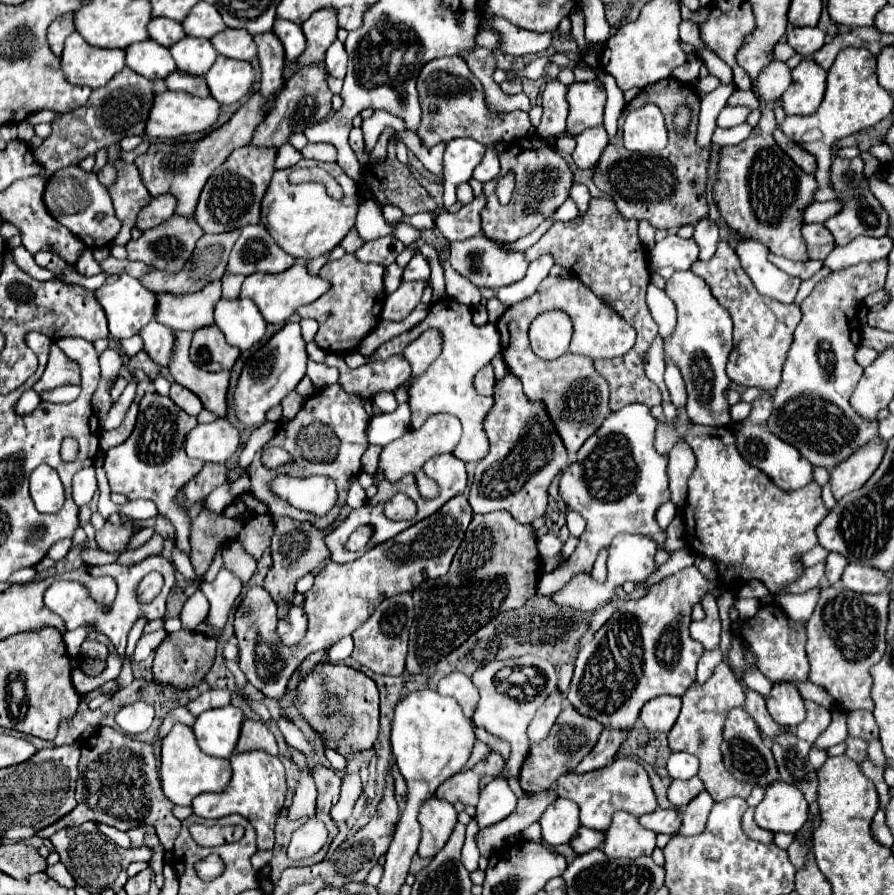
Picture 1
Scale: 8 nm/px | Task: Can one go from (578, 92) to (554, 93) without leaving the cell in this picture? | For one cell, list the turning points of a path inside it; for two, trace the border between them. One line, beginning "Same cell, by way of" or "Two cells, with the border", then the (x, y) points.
Two cells, with the border (566, 132), (567, 119), (569, 114), (569, 104), (566, 98), (568, 86)

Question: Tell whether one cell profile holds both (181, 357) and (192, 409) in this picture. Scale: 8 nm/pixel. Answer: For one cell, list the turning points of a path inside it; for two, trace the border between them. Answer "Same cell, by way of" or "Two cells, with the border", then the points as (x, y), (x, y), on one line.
Two cells, with the border (175, 382), (195, 393), (201, 400), (201, 403), (203, 403), (204, 408)

